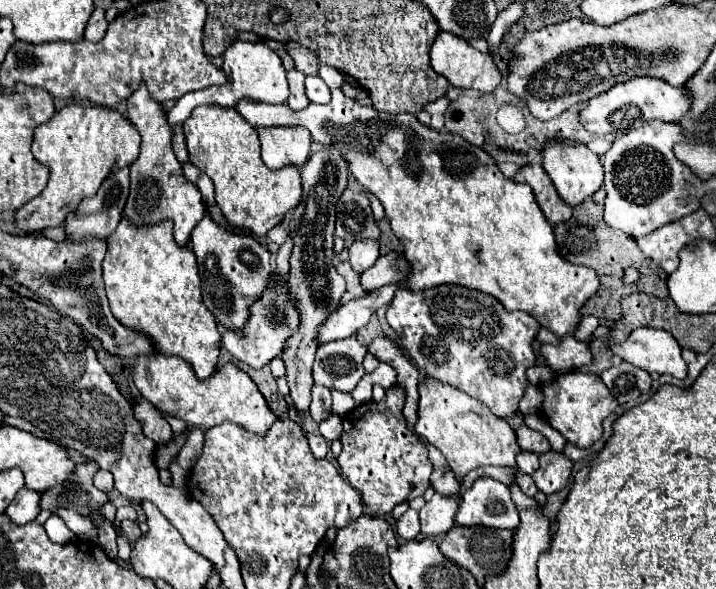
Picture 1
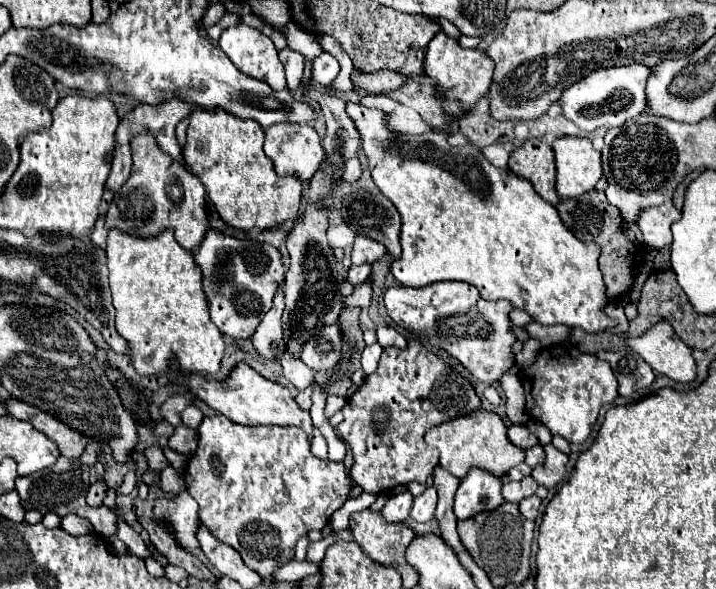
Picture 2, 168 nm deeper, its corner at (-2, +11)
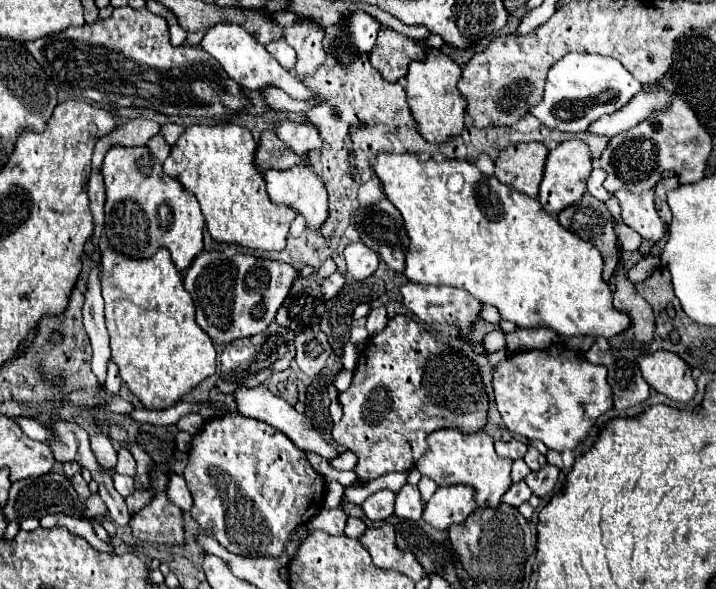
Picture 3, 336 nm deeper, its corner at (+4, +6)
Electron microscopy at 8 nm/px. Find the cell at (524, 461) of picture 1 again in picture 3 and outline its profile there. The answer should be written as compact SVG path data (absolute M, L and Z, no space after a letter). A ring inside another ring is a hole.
M529 446L529 452L525 454L525 458L523 458L523 460L527 462L527 466L529 466L531 470L539 470L541 466L545 466L545 464L547 464L545 456L543 456L543 454L539 454L539 450L537 450L537 448L533 448L533 446Z

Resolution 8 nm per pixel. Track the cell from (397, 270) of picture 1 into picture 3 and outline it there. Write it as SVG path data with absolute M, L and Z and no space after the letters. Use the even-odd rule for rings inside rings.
M335 272L335 274L331 274L327 280L323 280L323 282L321 282L321 294L323 294L323 300L333 298L333 296L341 290L343 284L345 284L345 278L343 278L343 274L339 274L339 272Z

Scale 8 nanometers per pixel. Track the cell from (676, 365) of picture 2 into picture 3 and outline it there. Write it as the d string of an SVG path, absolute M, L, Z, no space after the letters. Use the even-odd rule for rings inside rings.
M657 350L653 354L643 352L639 356L639 368L653 390L675 402L689 402L697 392L691 368L677 354L667 350Z

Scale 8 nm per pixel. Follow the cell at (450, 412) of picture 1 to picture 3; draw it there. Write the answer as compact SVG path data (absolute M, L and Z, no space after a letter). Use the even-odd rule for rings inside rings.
M435 430L427 436L427 452L415 468L437 484L465 484L475 490L477 508L497 508L501 496L511 486L511 460L499 458L493 450L493 438L485 432L463 434L457 430Z

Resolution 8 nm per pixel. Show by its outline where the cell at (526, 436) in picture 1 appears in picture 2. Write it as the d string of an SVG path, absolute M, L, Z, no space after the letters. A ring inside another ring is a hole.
M511 423L507 435L509 435L509 439L511 439L517 447L521 447L521 449L527 449L527 447L533 447L533 445L539 443L537 435L533 435L525 425L515 425L515 423Z

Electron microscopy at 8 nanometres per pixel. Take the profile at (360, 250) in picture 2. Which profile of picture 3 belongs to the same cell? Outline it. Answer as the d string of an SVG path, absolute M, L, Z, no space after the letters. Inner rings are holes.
M363 242L349 244L345 248L345 260L347 260L347 272L355 280L369 278L379 266L379 254L375 254L375 250L367 248Z

